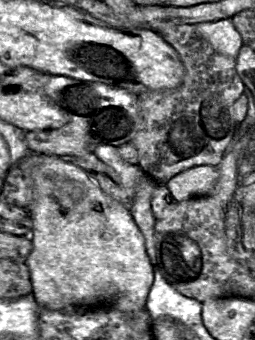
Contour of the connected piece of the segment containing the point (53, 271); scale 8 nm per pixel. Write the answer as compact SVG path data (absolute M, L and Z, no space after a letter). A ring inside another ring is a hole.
M53 155L41 156L43 160L31 170L33 202L28 216L33 223L30 235L32 250L25 261L30 272L32 294L40 308L62 311L111 303L123 312L144 309L154 281L155 268L147 255L143 236L130 209L106 195L69 159Z

